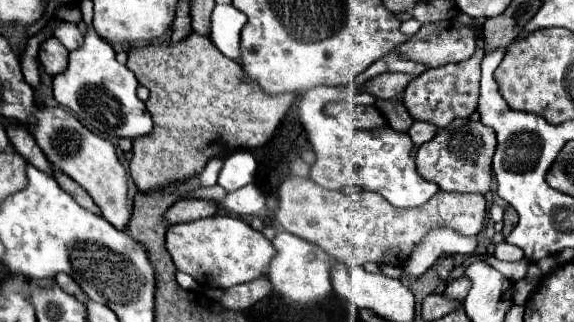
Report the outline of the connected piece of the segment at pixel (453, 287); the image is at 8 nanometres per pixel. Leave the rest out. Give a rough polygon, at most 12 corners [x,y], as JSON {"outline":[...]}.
{"outline":[[467,276],[449,282],[445,294],[463,300],[471,288]]}

